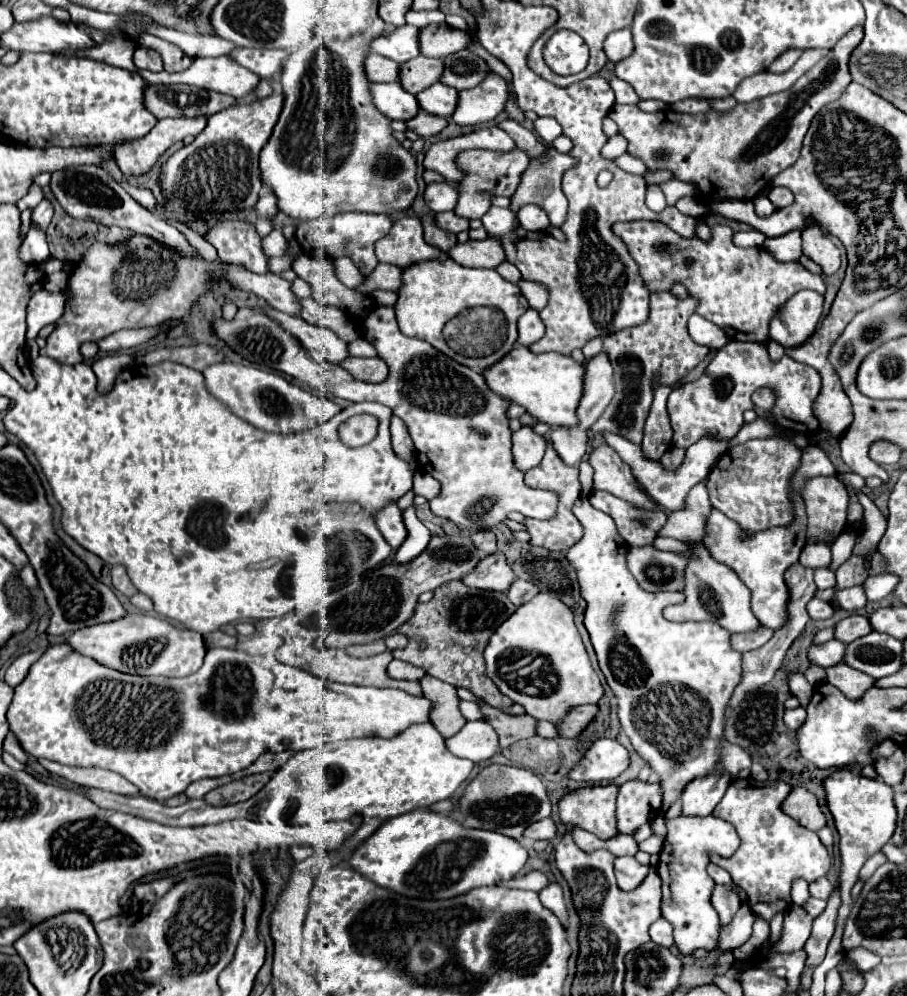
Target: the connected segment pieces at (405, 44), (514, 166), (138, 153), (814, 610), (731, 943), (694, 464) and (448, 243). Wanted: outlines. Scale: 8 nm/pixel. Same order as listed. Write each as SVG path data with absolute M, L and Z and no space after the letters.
M401 25L397 29L387 31L387 33L379 35L377 39L373 39L373 45L369 45L369 47L373 53L393 59L395 63L405 63L405 61L419 55L417 33L419 33L417 27Z
M473 149L473 151L459 153L457 163L467 173L467 177L459 183L459 201L457 201L457 207L453 211L457 215L465 217L465 219L481 219L491 207L489 197L493 193L505 195L505 197L511 197L515 193L515 189L521 181L521 173L529 165L529 155L521 149L513 149L511 153L495 153L495 151Z
M199 115L199 119L161 119L143 139L135 139L117 147L117 165L125 175L147 173L151 165L165 153L165 149L169 149L173 143L181 141L187 135L199 135L205 125L205 115Z
M811 599L807 603L807 613L811 619L829 619L835 611L827 601L819 601L819 599Z
M743 905L729 925L721 925L721 935L717 939L717 951L733 951L749 941L753 927L753 913Z
M603 433L603 435L605 435L605 439L607 439L607 445L613 447L613 449L619 453L619 457L631 467L631 473L633 473L633 477L637 479L637 483L643 485L645 491L647 491L665 511L677 511L677 509L685 507L685 499L687 499L691 487L699 481L699 477L707 477L707 475L709 475L713 463L717 463L717 459L719 459L719 457L725 453L725 449L727 449L727 441L715 441L715 439L711 439L711 437L705 437L705 439L697 441L695 445L691 445L691 447L687 449L687 457L685 457L685 461L681 463L679 469L669 471L669 469L663 469L659 461L647 459L641 445L629 443L627 439L623 439L623 437L619 437L619 435L613 435L613 433Z
M433 213L425 215L421 219L423 227L425 227L425 241L433 247L437 247L439 251L443 251L443 255L447 255L451 251L451 247L457 245L457 237L453 233L447 233L447 231L441 231L439 227L435 227L433 223Z

